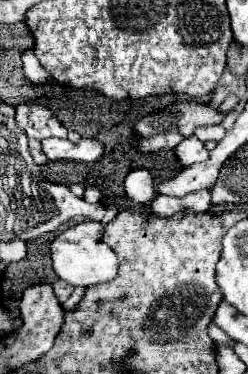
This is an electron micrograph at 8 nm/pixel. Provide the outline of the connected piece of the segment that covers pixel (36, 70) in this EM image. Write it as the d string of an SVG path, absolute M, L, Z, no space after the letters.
M24 50L24 52L22 52L22 62L24 62L26 78L28 78L28 80L32 80L34 84L36 84L36 80L38 80L38 84L40 84L40 82L44 82L44 80L54 82L54 80L52 80L52 76L50 76L42 66L40 66L38 58L34 56L34 50Z

